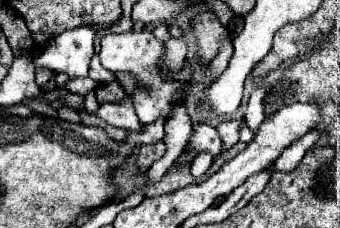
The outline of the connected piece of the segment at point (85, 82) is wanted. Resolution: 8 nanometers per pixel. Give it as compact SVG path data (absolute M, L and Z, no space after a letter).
M82 77L82 79L74 79L66 83L66 89L70 89L72 93L80 93L80 95L88 95L92 91L96 91L100 85L96 81L92 81L90 77Z

